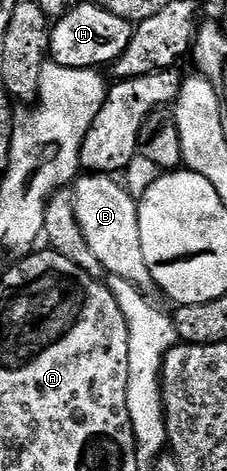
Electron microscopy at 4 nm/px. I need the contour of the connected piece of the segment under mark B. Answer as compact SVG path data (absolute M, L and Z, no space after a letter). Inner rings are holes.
M88 172L83 176L75 179L72 204L91 252L94 252L101 267L109 275L131 282L140 291L150 291L154 283L142 260L140 207L137 199L119 181L116 183L115 177L95 172Z

